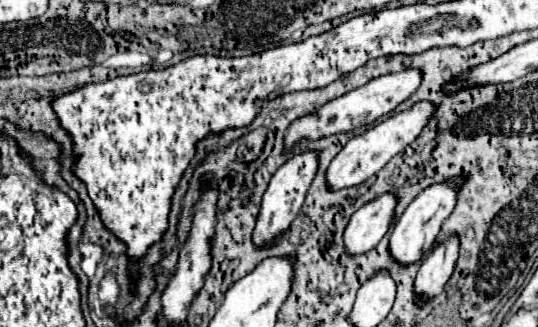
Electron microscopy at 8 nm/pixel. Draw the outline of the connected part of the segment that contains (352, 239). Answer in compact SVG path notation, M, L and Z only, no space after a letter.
M383 193L373 201L365 203L351 215L345 229L345 247L353 253L367 253L373 249L389 231L391 219L395 215L397 197L393 193Z

